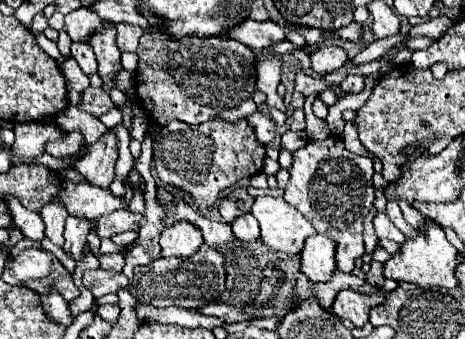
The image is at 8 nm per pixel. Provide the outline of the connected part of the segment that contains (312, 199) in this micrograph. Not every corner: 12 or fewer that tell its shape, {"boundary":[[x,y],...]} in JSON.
{"boundary":[[338,135],[294,151],[284,199],[336,241],[364,255],[372,159]]}

